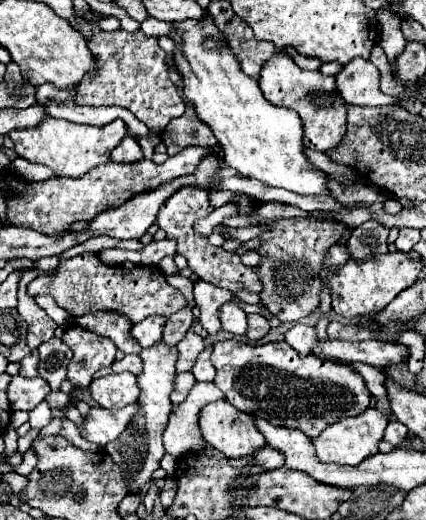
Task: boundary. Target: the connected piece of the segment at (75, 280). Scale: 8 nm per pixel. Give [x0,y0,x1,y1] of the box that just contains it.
[27,254,187,322]

